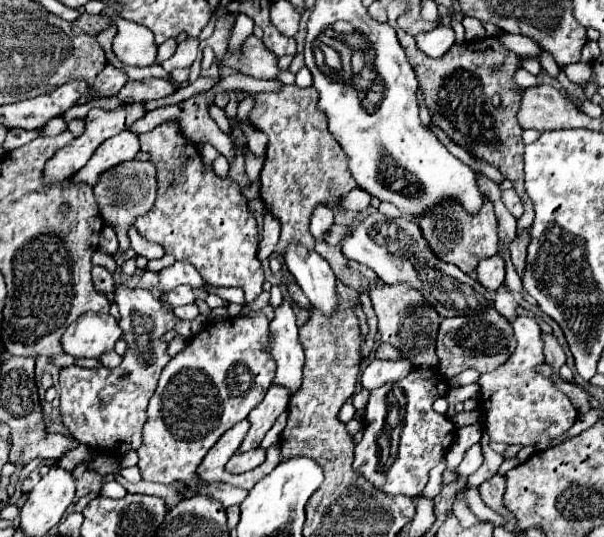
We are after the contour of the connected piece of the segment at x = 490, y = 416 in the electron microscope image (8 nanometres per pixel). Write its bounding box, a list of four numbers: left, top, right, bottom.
[478,317,578,451]

